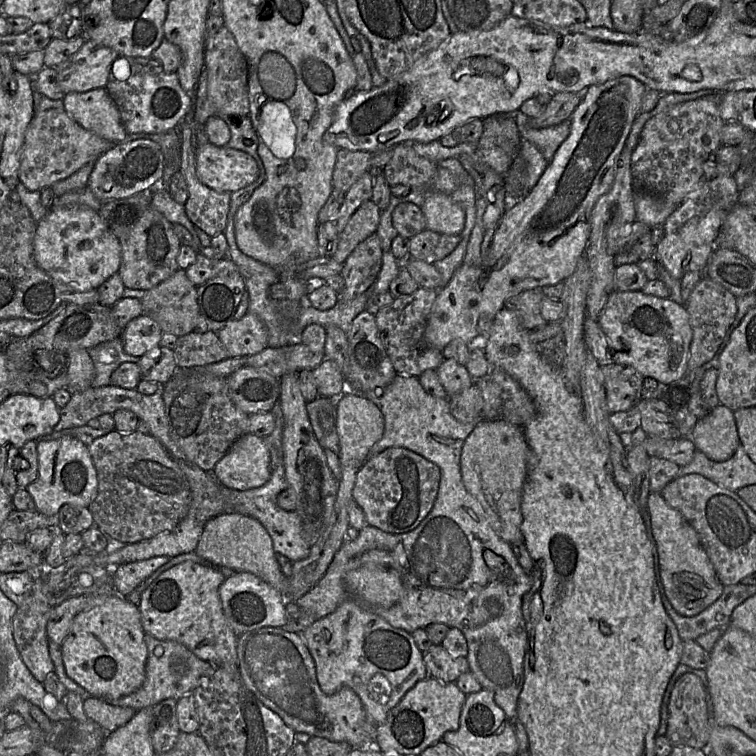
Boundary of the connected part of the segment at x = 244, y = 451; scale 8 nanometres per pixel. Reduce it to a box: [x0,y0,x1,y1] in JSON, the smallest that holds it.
[211,433,271,491]

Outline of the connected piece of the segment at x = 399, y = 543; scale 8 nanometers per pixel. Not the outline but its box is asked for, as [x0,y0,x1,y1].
[295,373,533,719]

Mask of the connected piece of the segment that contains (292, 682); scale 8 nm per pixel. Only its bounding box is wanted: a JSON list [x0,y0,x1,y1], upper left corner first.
[237,627,377,748]

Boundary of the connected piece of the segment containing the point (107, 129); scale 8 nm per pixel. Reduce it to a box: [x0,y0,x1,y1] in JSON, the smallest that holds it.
[63,88,127,142]

